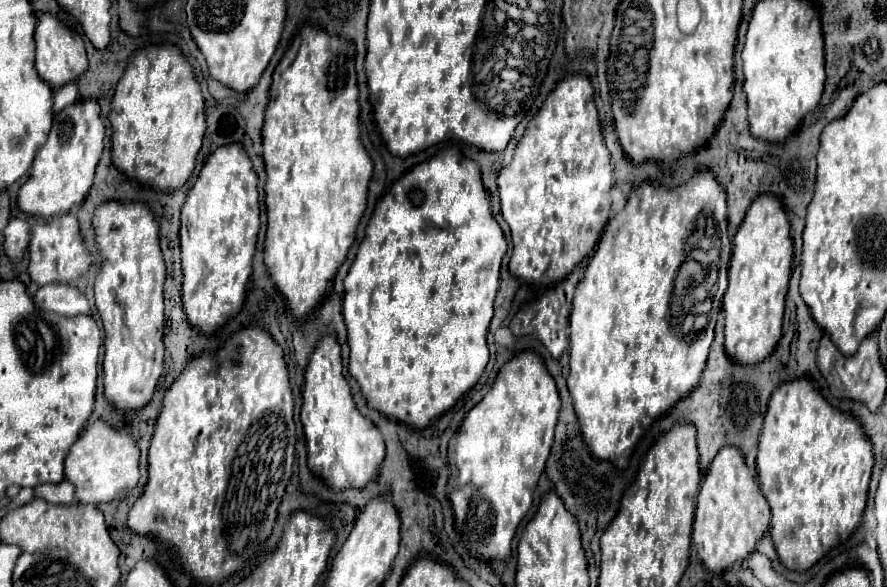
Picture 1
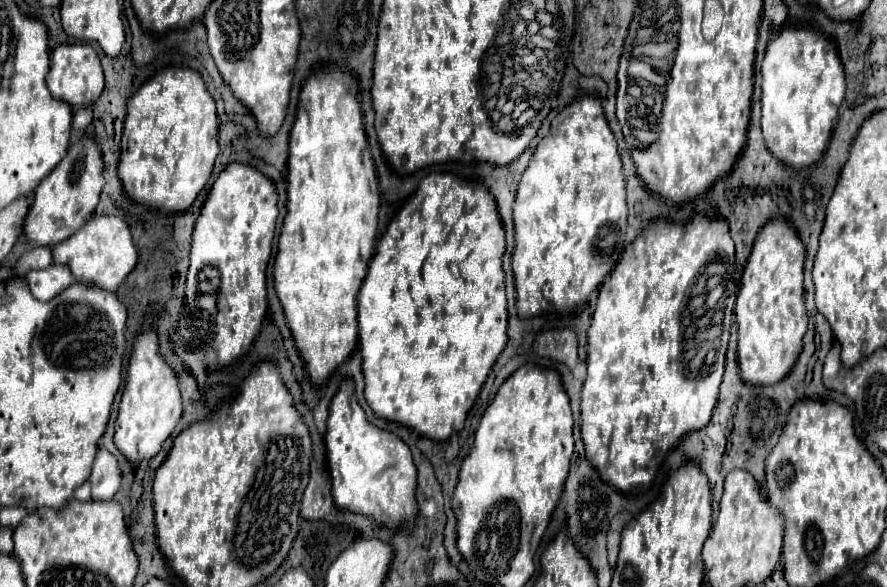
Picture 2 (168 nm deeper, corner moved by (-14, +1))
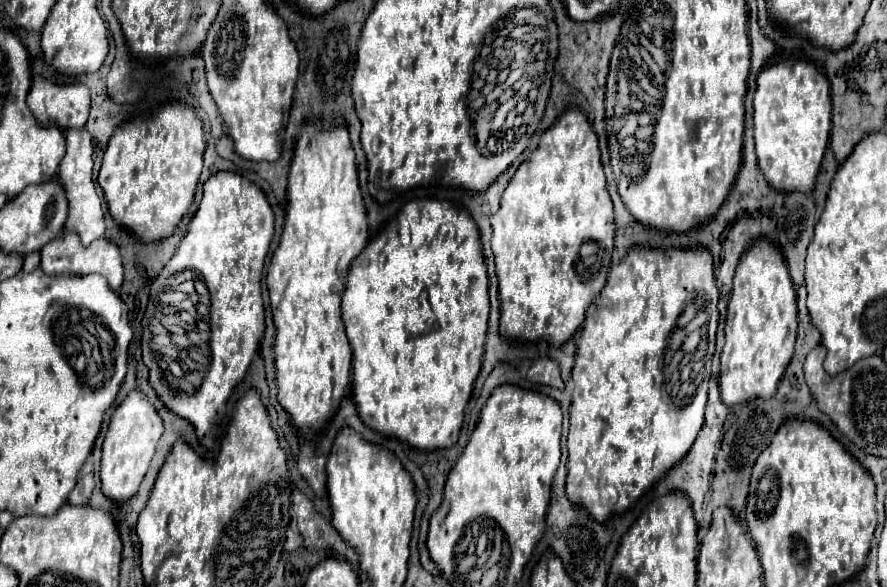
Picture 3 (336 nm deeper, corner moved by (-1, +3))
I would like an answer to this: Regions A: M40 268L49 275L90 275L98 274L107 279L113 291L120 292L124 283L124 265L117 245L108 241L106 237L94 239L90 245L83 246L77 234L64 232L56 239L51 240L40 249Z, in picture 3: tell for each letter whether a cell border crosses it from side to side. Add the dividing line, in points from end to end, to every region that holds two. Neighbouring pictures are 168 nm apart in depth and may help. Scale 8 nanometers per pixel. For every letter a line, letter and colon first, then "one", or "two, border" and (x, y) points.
A: one

